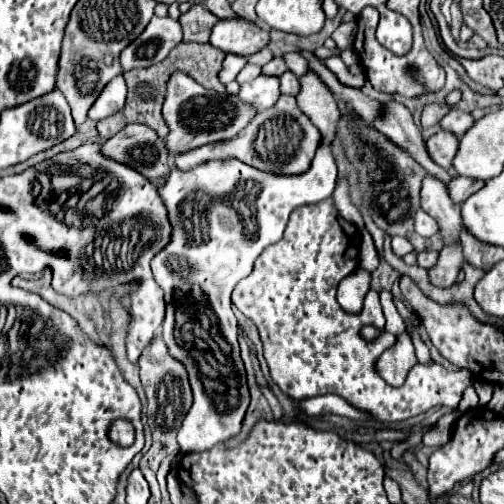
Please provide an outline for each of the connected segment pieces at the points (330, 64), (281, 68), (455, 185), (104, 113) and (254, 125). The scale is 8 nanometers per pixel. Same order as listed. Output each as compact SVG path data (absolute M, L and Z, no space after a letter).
M332 55L332 57L328 57L328 59L324 59L324 65L332 71L332 73L336 73L336 77L342 81L342 83L346 83L346 85L352 85L352 87L362 87L364 85L364 77L362 79L350 79L350 75L346 75L346 65L342 63L342 59L340 57L336 57L336 55Z
M274 57L270 63L266 63L266 65L262 67L262 73L264 73L264 75L272 75L272 77L282 75L284 71L286 71L286 65L284 65L284 61L278 59L278 57Z
M454 177L454 179L450 179L450 183L446 187L448 187L450 199L454 199L454 203L462 205L468 199L468 195L472 195L484 187L484 181L470 179L470 177Z
M118 75L110 83L106 83L104 91L98 95L94 105L90 107L88 117L94 121L110 117L124 107L124 99L126 99L126 83L124 83L124 77Z
M280 95L278 103L268 111L256 115L252 123L248 123L248 127L240 131L240 135L228 141L210 143L200 149L176 155L176 167L188 171L190 167L196 167L204 161L234 157L260 171L272 171L274 175L300 175L300 171L308 171L308 163L316 153L318 141L320 141L320 131L316 131L316 127L308 123L308 117L296 105L296 99L292 95Z

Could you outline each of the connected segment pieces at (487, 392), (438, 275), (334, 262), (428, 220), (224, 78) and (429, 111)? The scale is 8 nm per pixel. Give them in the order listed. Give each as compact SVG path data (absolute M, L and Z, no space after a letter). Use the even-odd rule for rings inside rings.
M476 379L473 385L479 396L479 407L485 407L492 398L494 385L479 379Z
M446 245L440 255L438 261L432 269L428 269L428 277L430 283L436 287L450 287L458 281L458 273L462 269L462 247L460 245Z
M326 199L324 203L316 203L316 205L304 205L292 211L284 237L278 243L264 249L262 255L256 259L252 273L236 285L232 293L232 303L248 319L252 319L254 325L260 329L264 351L270 351L270 353L264 353L264 357L276 385L296 401L314 397L314 395L336 393L344 397L348 403L356 405L358 409L372 413L382 423L402 421L402 419L420 415L436 405L458 409L462 391L472 383L472 373L468 369L446 371L442 365L436 365L436 363L430 363L430 365L418 363L409 371L402 387L390 387L378 375L376 361L388 347L396 343L396 337L384 329L384 315L382 315L378 292L373 290L366 295L364 307L360 313L346 313L338 305L336 287L358 265L356 253L348 253L348 249L350 249L350 237L342 225L342 219L336 207L332 205L332 199ZM366 325L372 325L380 331L374 341L362 339L360 329Z
M416 211L414 215L414 231L422 237L432 237L434 233L438 233L438 225L436 221L426 213L426 211Z
M226 55L224 59L224 65L222 65L222 71L218 73L218 79L222 85L228 85L230 81L236 79L236 75L240 73L240 69L246 65L246 59L244 57L238 57L238 55Z
M428 105L422 111L422 127L432 127L436 125L450 109L446 105Z

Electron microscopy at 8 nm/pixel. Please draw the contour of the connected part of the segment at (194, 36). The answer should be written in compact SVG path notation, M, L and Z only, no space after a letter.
M194 5L188 13L180 15L180 25L184 31L184 41L194 41L194 43L208 43L210 31L218 23L218 17L212 15L208 9L202 5Z

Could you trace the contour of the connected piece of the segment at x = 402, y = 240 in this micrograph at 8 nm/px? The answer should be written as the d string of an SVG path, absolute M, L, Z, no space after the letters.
M398 235L392 237L392 249L394 249L396 255L406 255L406 253L414 251L412 245L410 245L410 241L406 237L398 237Z

